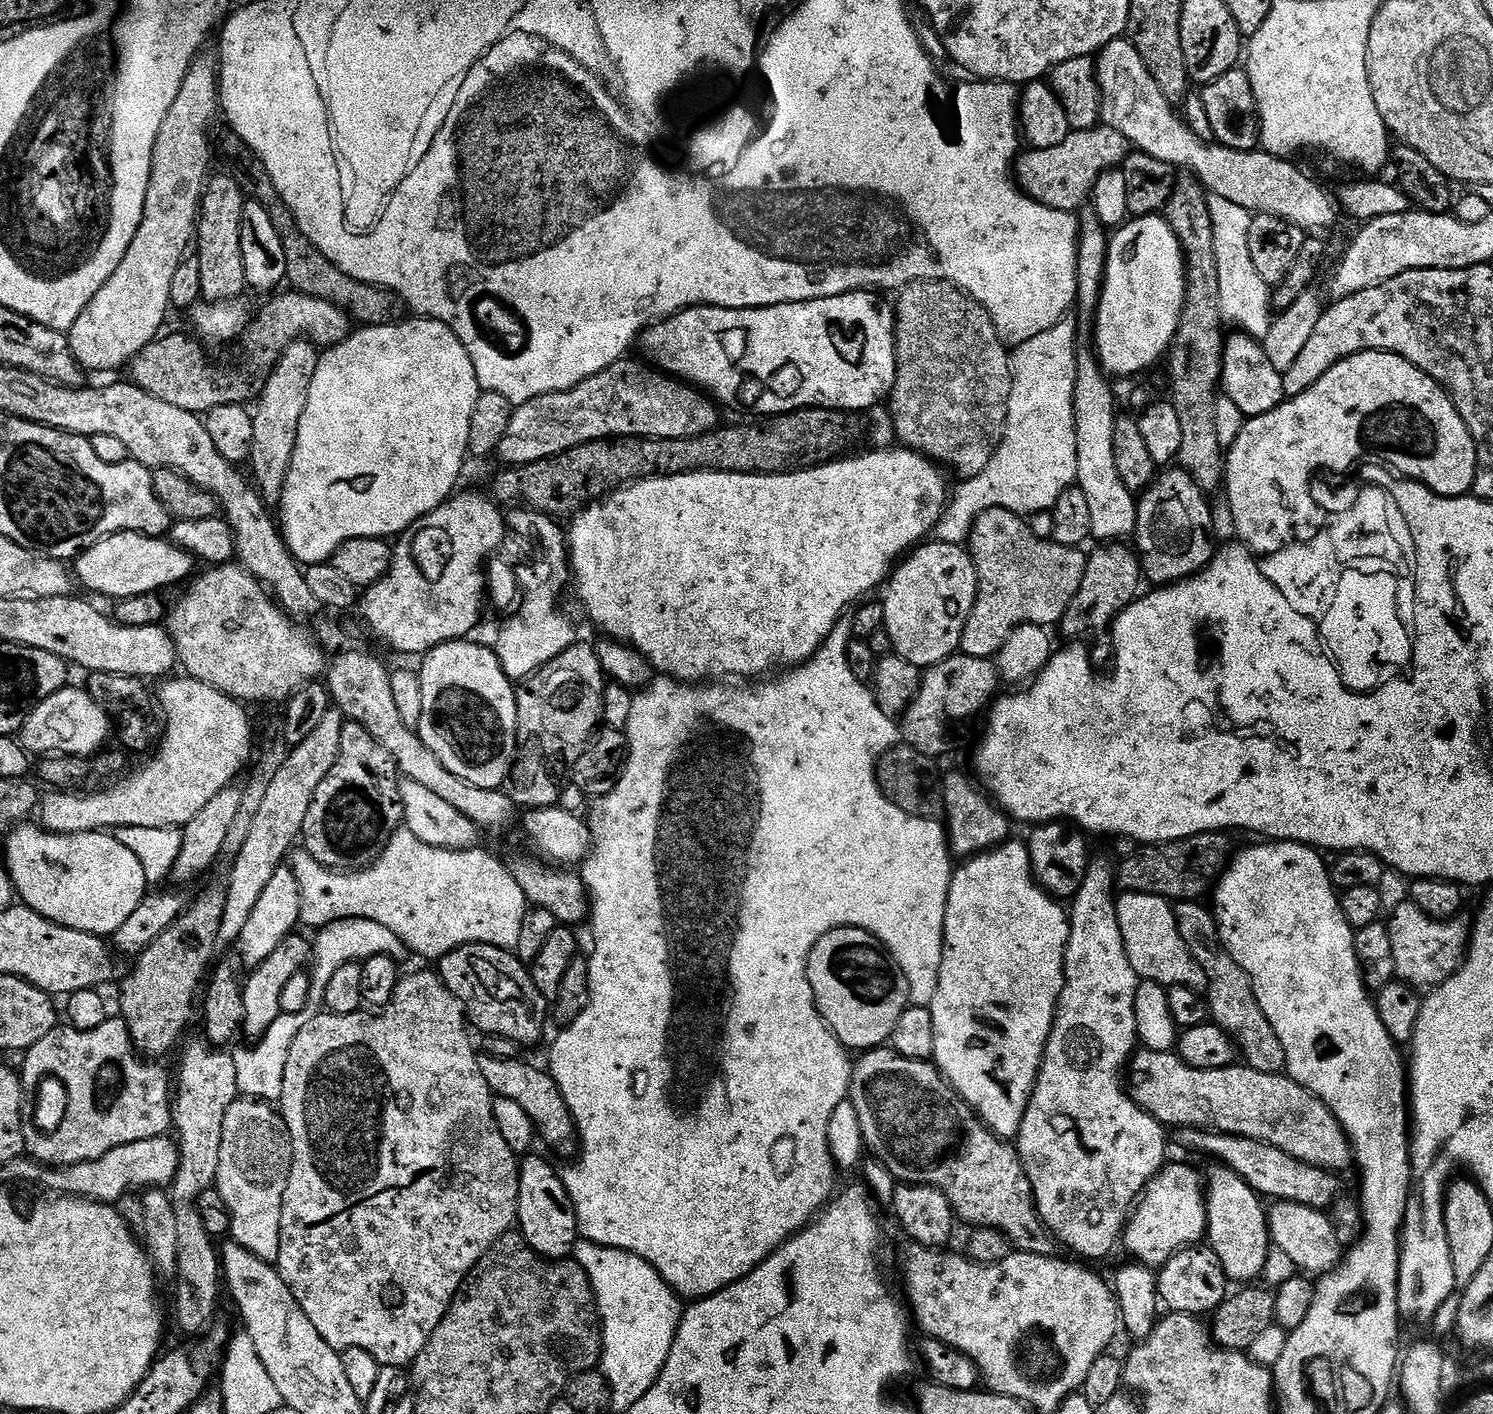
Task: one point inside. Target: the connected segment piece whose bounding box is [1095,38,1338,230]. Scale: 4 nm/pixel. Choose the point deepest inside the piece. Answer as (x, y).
(1131, 103)

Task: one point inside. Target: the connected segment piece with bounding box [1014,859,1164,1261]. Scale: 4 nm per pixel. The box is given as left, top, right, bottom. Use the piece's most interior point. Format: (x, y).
(1090, 1152)

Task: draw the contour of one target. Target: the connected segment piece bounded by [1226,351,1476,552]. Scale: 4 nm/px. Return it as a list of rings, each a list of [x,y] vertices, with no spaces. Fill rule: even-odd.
[[[1356,352],[1322,374],[1310,390],[1285,399],[1272,412],[1245,419],[1240,437],[1226,452],[1226,498],[1234,510],[1239,539],[1260,544],[1260,552],[1272,552],[1286,538],[1308,532],[1314,519],[1310,500],[1303,494],[1308,474],[1312,468],[1348,464],[1360,451],[1377,452],[1382,459],[1392,460],[1401,477],[1425,484],[1439,496],[1469,495],[1476,477],[1476,445],[1440,384],[1393,352]]]

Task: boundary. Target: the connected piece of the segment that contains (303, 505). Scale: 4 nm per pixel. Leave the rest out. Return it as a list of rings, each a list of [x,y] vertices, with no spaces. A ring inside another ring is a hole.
[[[404,318],[390,326],[364,326],[353,331],[342,343],[327,349],[320,357],[318,370],[314,370],[314,382],[310,382],[310,398],[306,398],[306,410],[302,414],[302,422],[298,422],[298,442],[294,446],[294,458],[290,462],[286,486],[278,505],[278,527],[283,535],[284,545],[302,566],[331,561],[338,546],[342,546],[347,540],[371,536],[399,537],[414,522],[433,512],[457,491],[456,483],[464,468],[464,456],[469,455],[470,414],[474,414],[474,402],[478,402],[482,391],[478,374],[474,370],[474,362],[470,362],[470,354],[466,354],[466,346],[462,346],[450,326],[427,318],[411,319]]]

